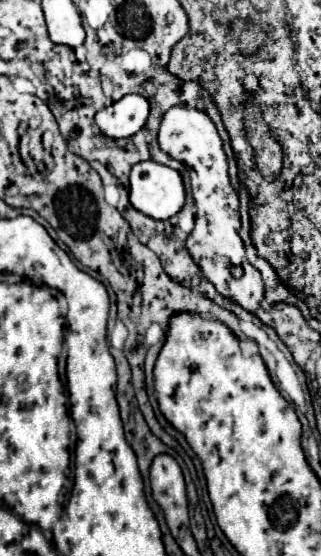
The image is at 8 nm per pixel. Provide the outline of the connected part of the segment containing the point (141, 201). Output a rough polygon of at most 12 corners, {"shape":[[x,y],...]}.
{"shape":[[152,159],[130,173],[130,203],[156,221],[184,205],[180,173]]}

